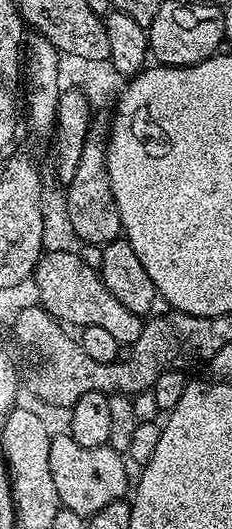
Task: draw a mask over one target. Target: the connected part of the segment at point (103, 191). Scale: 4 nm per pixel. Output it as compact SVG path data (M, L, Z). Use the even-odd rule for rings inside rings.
M107 109L92 115L94 136L88 137L85 148L81 148L81 160L77 160L77 172L73 180L66 183L67 190L67 222L71 230L80 239L80 243L88 246L108 246L123 234L121 216L117 212L117 204L113 200L113 192L107 175L107 147L106 139L110 125L111 114ZM95 137L99 138L95 138Z

